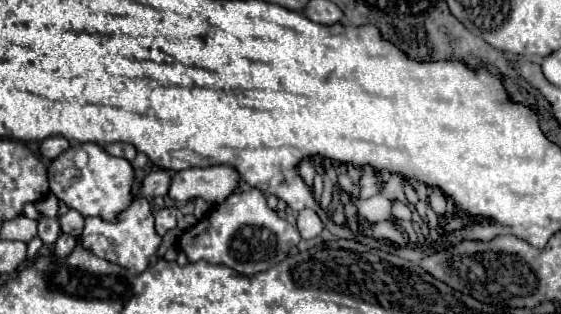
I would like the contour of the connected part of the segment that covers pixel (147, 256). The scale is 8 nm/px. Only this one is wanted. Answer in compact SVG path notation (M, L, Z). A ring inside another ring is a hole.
M137 197L135 203L131 203L131 207L123 211L123 215L119 215L119 223L107 223L99 217L87 217L81 239L83 239L83 247L95 253L97 257L117 263L121 267L127 267L135 273L141 273L147 269L147 265L151 263L151 257L155 257L161 245L161 239L153 227L153 211L145 197Z

